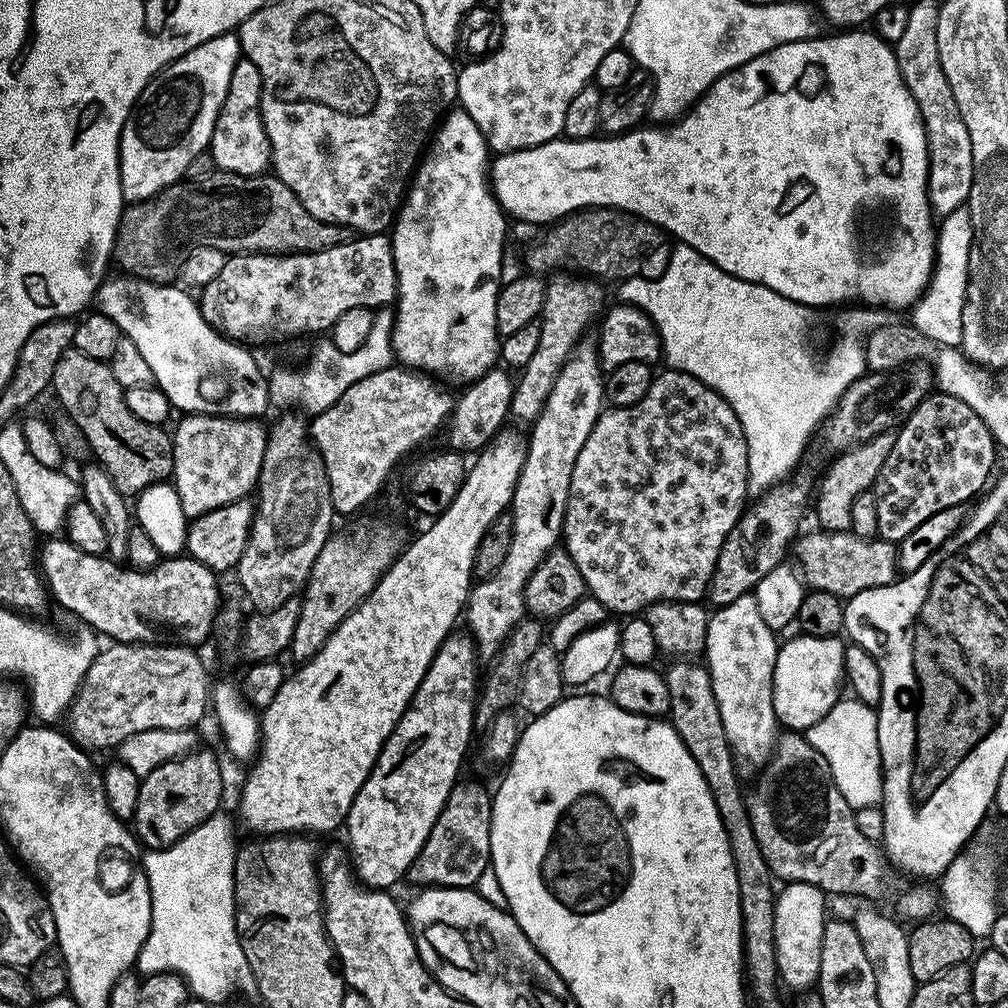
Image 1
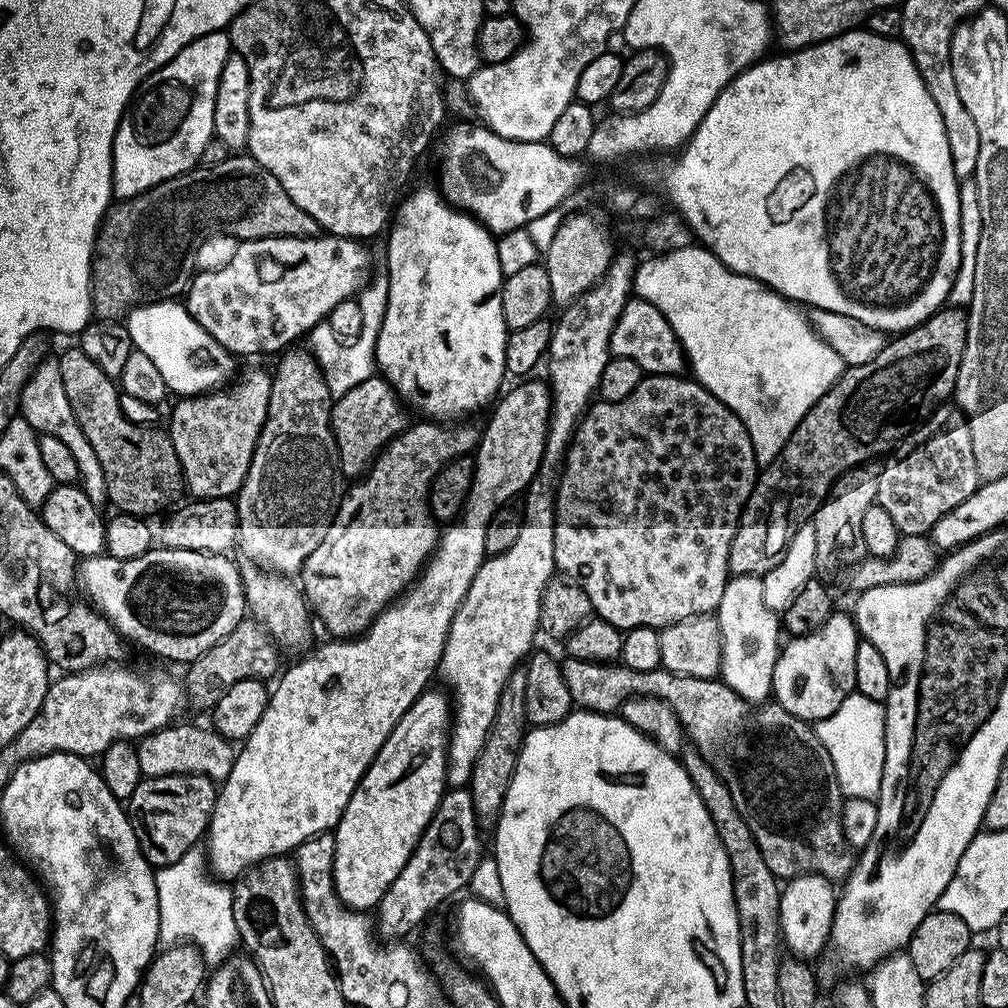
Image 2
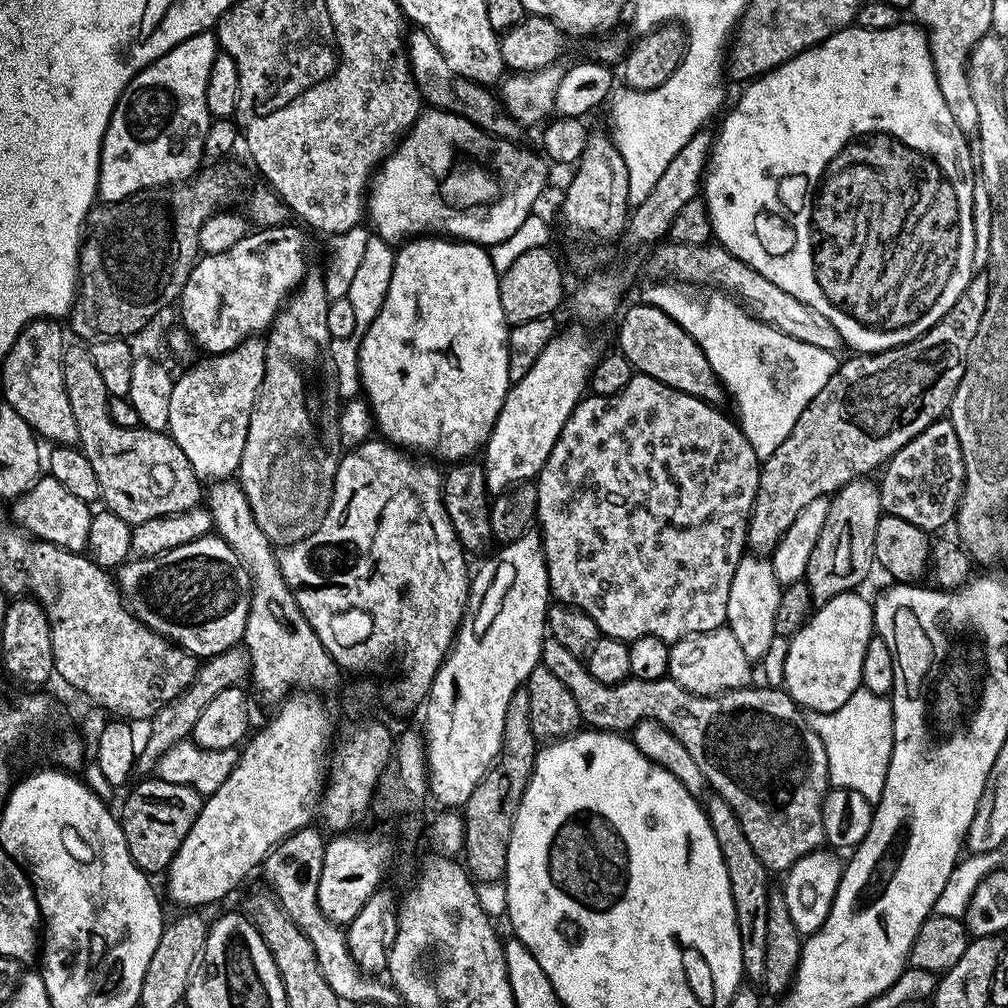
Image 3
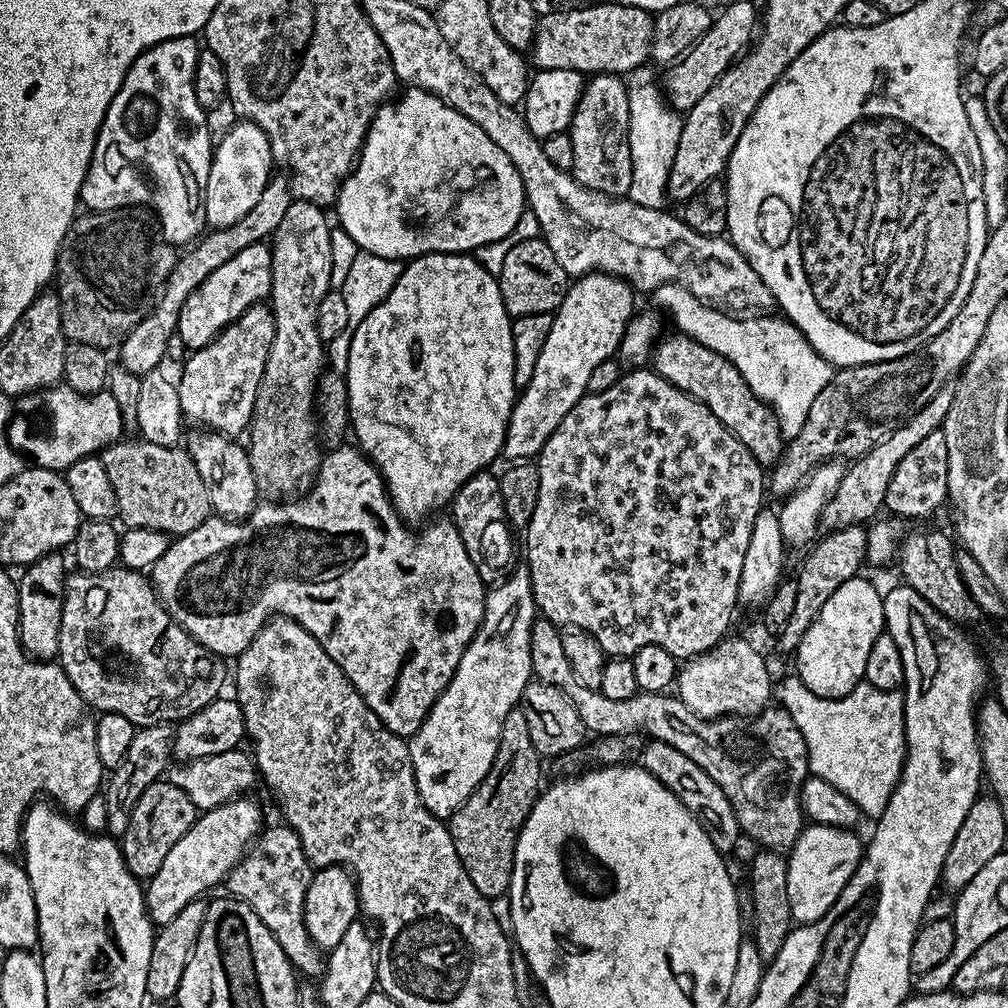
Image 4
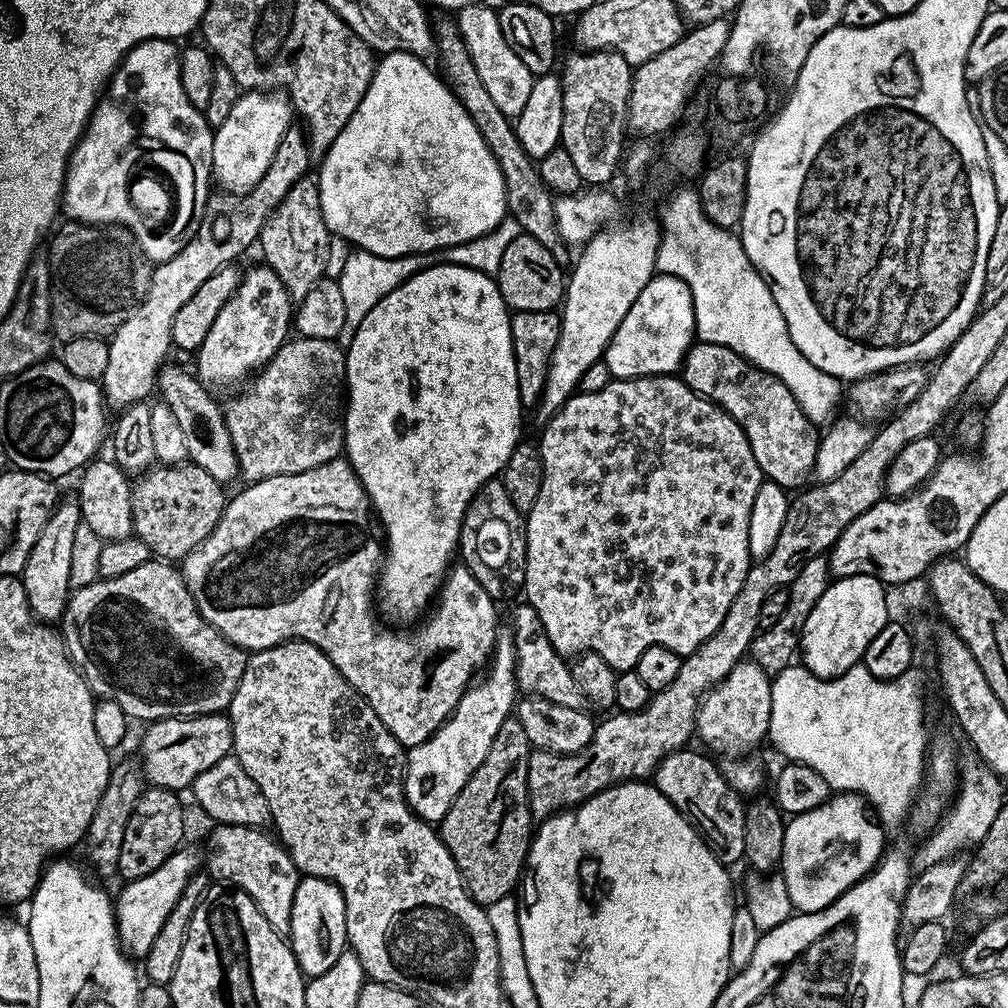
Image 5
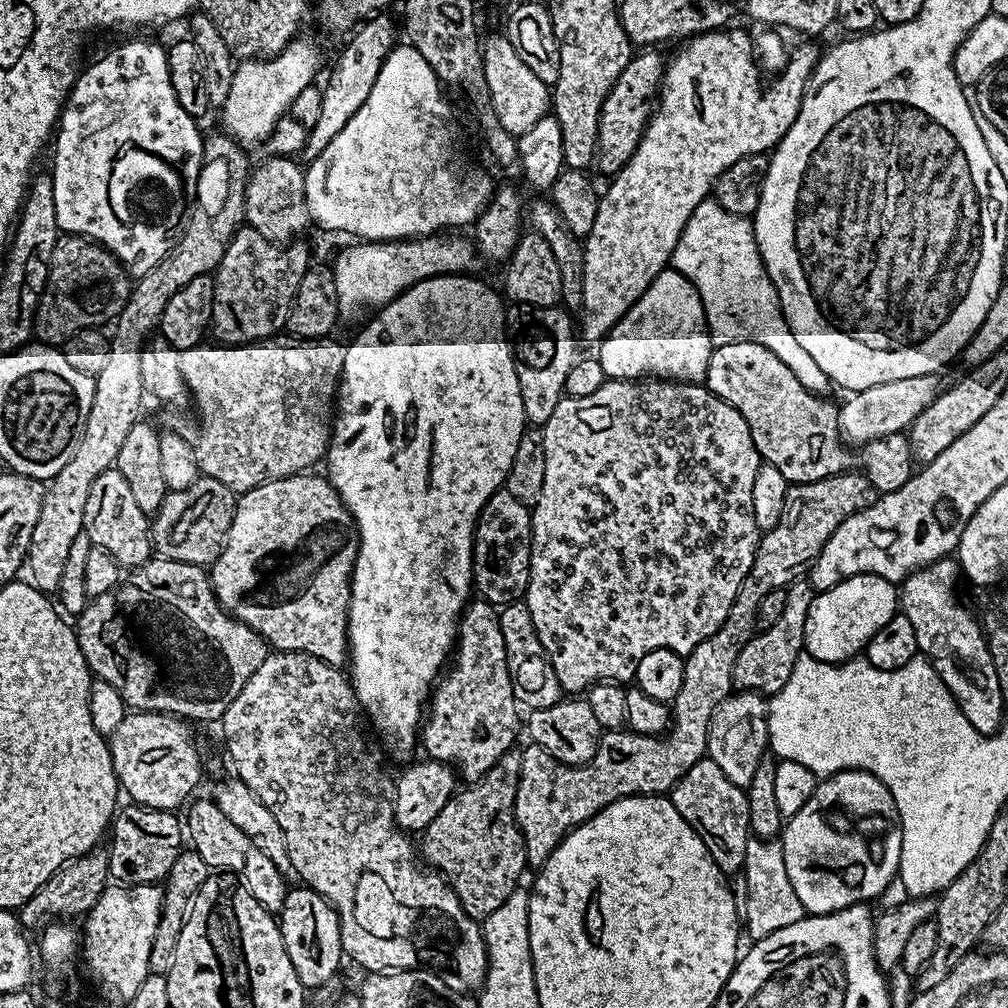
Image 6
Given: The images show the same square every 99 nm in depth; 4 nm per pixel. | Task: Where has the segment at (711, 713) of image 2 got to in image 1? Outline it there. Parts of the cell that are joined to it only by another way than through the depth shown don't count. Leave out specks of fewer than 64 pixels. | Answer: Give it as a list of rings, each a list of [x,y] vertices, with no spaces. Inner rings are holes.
[[[785,731],[777,739],[770,762],[763,765],[764,773],[757,778],[752,792],[750,788],[746,796],[750,826],[754,826],[754,838],[758,838],[762,858],[766,858],[773,877],[790,884],[809,884],[825,894],[833,892],[836,896],[869,896],[872,900],[881,896],[901,921],[921,922],[933,919],[938,912],[937,889],[927,888],[924,885],[927,883],[916,882],[913,883],[916,885],[911,892],[907,884],[909,881],[902,878],[891,863],[886,862],[885,853],[878,847],[877,841],[866,838],[858,831],[854,809],[846,802],[846,798],[842,798],[842,790],[838,790],[826,758],[822,758],[822,754],[818,754],[818,750],[810,746],[808,739],[807,735],[799,731]]]

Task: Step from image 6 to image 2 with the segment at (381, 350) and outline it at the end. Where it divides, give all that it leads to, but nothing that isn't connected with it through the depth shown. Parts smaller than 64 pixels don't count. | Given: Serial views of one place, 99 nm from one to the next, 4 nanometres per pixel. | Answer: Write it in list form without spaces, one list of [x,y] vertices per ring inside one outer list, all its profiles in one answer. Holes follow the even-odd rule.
[[[435,187],[433,188],[420,188],[413,196],[405,195],[402,203],[395,209],[394,219],[386,232],[386,237],[388,236],[388,269],[386,269],[388,301],[386,302],[386,314],[382,318],[382,326],[378,330],[376,367],[379,375],[387,380],[401,401],[409,409],[417,408],[424,415],[421,417],[432,422],[460,422],[471,417],[468,415],[478,411],[479,408],[486,407],[485,409],[487,409],[497,399],[498,393],[501,391],[500,383],[506,380],[504,351],[510,329],[504,325],[502,298],[500,297],[505,275],[500,270],[498,250],[493,233],[489,232],[475,216],[463,210],[457,210],[451,203],[446,202],[445,197]]]

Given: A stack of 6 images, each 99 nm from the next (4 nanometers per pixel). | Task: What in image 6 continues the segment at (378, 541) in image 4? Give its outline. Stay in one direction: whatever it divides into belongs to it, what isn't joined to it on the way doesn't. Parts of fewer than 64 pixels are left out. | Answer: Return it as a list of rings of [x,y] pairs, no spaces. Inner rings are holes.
[[[299,474],[270,480],[237,499],[234,522],[230,526],[228,537],[224,540],[224,548],[210,565],[210,579],[216,600],[228,611],[229,616],[253,628],[275,651],[304,652],[307,656],[313,656],[327,664],[340,666],[348,660],[348,607],[352,589],[352,567],[360,549],[360,538],[356,523],[352,521],[348,507],[342,502],[331,480],[323,475],[320,475],[321,477],[310,475],[312,474]],[[476,598],[465,607],[458,625],[458,639],[451,664],[431,693],[430,707],[422,724],[422,748],[424,744],[428,751],[425,753],[431,759],[454,766],[463,779],[465,776],[465,781],[481,780],[502,758],[502,754],[513,751],[515,744],[512,743],[516,735],[522,732],[522,712],[516,703],[510,670],[506,666],[506,642],[502,642],[500,617],[497,609],[487,600]]]

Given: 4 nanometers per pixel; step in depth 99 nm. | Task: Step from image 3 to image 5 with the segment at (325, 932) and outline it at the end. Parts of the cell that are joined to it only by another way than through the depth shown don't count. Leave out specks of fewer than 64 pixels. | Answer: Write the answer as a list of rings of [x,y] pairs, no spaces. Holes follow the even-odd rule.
[[[216,824],[208,836],[207,875],[213,881],[238,888],[258,906],[262,918],[270,922],[272,929],[287,937],[290,930],[290,910],[294,906],[294,890],[302,873],[290,858],[287,848],[275,835],[264,833],[263,827],[251,828],[241,824]],[[216,879],[216,880],[215,880]]]

